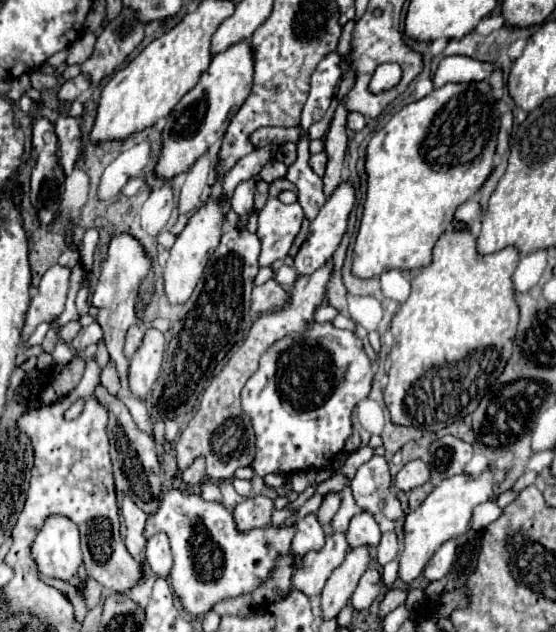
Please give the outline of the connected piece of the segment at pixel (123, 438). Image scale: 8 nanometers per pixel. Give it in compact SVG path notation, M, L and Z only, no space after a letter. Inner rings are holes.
M102 385L94 391L96 399L108 409L110 421L108 421L108 437L110 437L110 455L112 455L112 465L114 465L114 481L116 489L130 493L134 503L144 511L144 513L154 513L160 505L160 463L156 455L156 443L154 439L140 431L136 423L132 421L132 415L128 407L114 395L110 395Z

